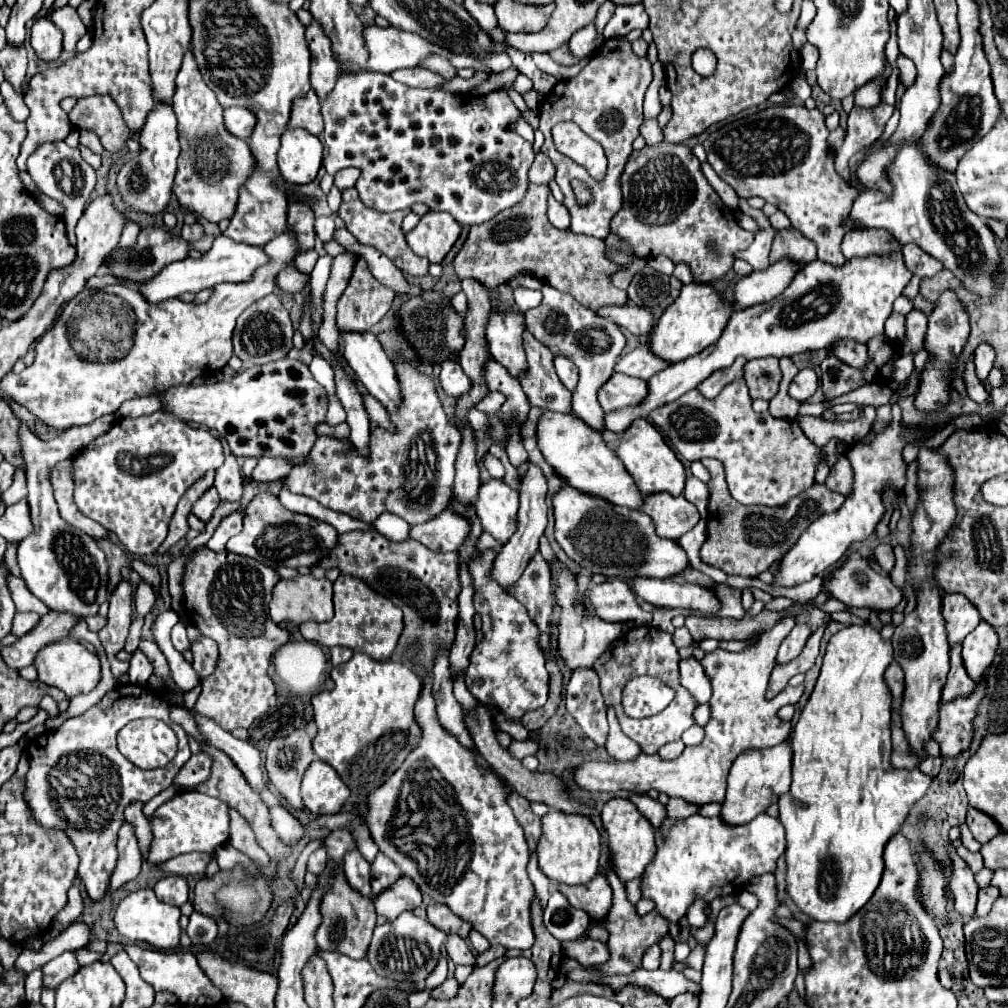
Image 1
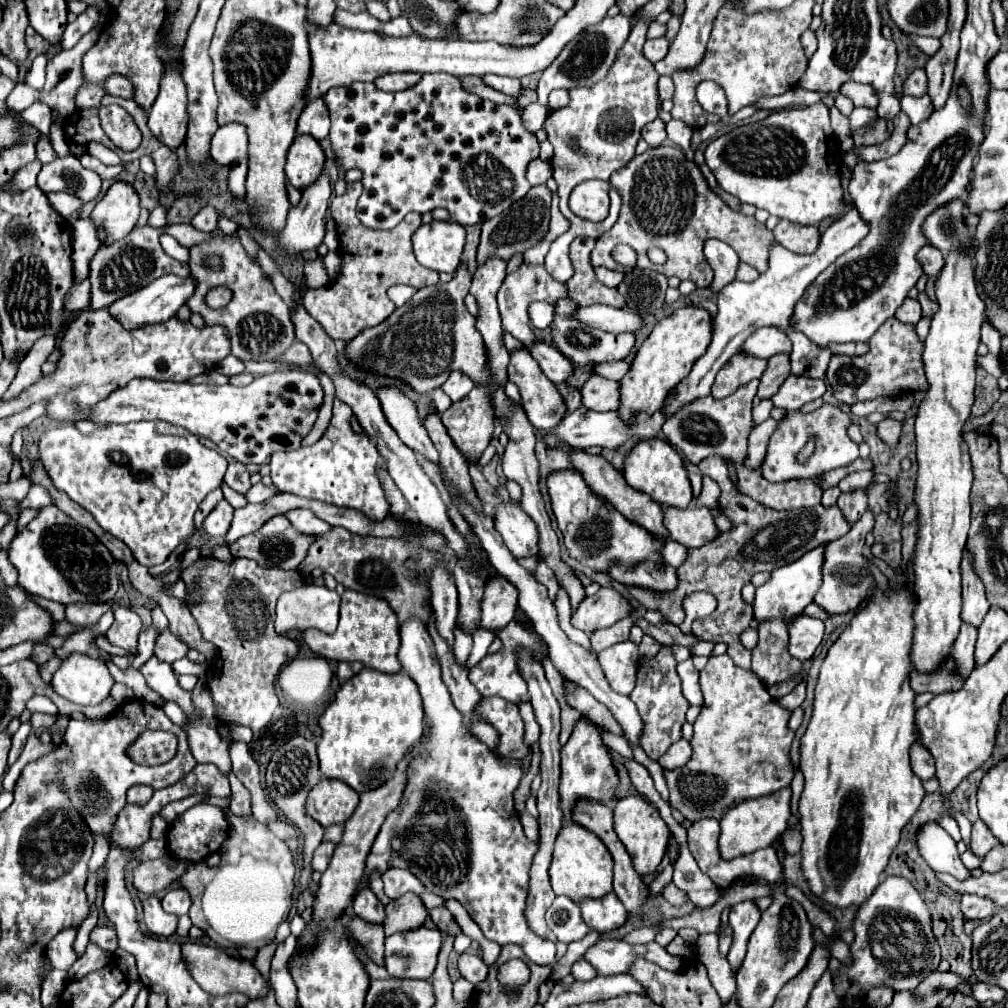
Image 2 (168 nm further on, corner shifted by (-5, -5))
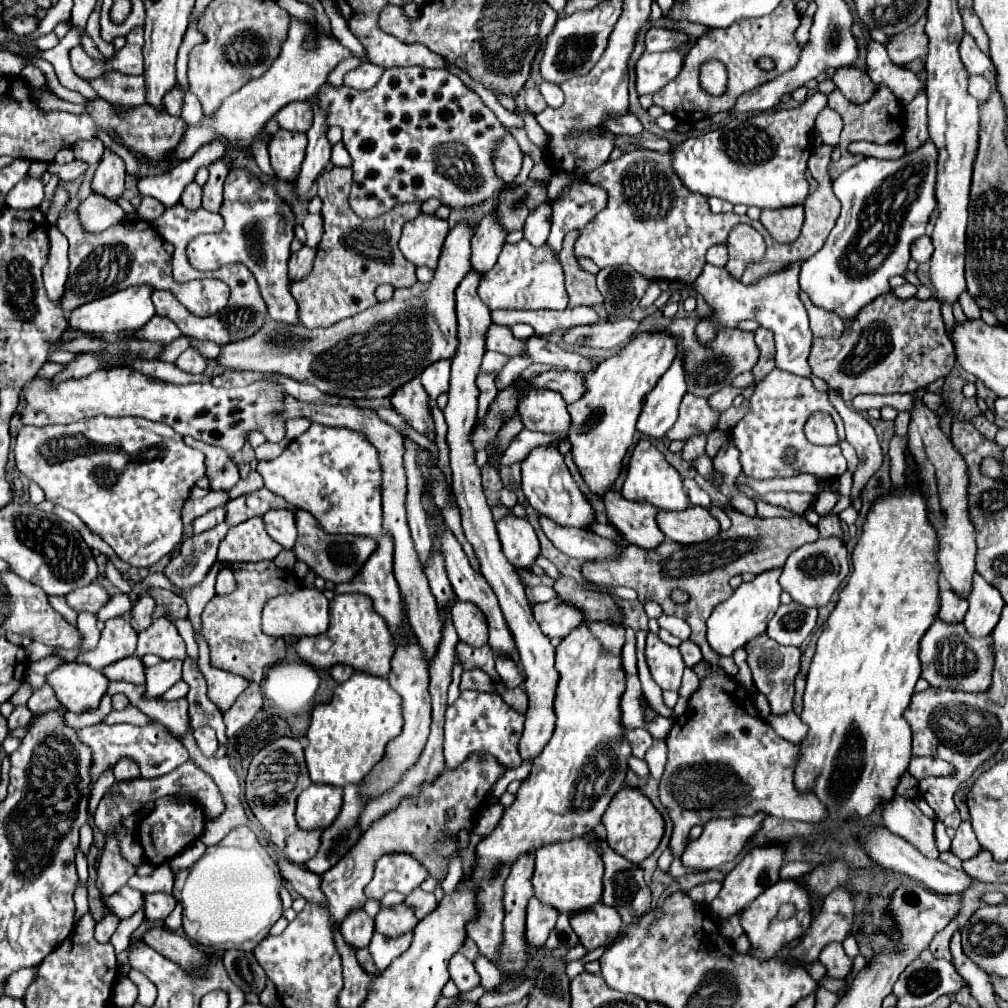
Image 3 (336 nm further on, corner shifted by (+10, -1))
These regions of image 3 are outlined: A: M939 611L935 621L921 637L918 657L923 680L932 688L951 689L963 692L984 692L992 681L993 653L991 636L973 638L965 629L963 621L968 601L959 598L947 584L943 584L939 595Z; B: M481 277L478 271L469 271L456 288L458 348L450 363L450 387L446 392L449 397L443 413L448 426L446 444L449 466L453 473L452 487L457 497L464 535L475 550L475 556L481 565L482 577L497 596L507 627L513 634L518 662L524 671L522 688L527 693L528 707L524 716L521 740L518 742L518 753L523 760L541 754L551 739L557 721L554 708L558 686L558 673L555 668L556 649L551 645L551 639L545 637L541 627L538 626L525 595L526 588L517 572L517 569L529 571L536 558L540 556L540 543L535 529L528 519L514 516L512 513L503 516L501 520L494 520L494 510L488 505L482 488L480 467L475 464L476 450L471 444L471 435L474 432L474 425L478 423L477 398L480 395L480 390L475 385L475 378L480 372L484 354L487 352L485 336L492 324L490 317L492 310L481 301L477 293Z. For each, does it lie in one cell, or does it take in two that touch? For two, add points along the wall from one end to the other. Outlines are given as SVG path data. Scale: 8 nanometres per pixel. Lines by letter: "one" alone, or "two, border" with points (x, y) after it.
A: two, border (937, 617), (948, 623), (962, 623)
B: two, border (496, 521), (495, 529), (502, 554), (516, 570)

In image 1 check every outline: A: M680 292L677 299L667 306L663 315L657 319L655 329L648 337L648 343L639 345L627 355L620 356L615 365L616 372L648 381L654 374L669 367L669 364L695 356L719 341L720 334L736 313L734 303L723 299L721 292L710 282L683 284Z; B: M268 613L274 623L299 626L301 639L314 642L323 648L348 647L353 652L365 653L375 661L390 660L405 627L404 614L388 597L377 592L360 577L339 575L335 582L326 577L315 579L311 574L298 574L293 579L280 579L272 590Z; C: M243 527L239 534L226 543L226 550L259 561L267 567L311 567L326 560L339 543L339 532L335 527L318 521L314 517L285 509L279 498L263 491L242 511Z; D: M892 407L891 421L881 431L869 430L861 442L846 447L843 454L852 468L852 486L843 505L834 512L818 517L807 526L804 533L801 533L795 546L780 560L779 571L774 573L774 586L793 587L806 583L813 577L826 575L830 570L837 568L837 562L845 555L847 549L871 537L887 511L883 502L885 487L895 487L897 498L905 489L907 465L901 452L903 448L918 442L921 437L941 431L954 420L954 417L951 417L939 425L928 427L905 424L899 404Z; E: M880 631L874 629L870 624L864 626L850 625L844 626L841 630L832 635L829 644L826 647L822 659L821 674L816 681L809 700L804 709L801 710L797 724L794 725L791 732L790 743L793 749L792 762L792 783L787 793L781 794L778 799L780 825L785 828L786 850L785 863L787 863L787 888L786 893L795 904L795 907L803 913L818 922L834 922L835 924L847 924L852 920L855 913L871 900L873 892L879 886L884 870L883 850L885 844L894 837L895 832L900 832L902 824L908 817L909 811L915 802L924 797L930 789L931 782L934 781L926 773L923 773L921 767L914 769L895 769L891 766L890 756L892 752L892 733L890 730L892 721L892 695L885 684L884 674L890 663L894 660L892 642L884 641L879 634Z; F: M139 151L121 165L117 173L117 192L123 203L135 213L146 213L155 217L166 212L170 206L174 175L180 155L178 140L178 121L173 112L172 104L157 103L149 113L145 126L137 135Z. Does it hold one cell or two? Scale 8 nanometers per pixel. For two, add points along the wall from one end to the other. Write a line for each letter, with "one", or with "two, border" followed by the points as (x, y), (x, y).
A: two, border (648, 343), (649, 347), (656, 354), (669, 363)
B: two, border (332, 583), (333, 615), (330, 619), (326, 621), (309, 620), (301, 622), (299, 625)
C: one
D: one
E: one
F: one

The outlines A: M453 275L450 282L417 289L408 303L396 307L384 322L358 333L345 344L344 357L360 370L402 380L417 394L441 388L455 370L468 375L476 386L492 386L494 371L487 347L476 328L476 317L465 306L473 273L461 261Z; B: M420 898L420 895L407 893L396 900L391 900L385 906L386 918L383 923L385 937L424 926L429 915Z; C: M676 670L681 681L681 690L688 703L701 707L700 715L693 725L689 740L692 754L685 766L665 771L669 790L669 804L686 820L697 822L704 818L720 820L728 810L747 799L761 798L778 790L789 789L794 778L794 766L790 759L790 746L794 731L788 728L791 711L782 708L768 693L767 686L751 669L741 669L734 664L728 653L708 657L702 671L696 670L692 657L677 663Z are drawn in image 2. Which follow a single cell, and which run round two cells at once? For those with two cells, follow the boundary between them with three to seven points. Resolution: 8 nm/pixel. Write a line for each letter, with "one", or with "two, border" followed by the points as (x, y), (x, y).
A: one
B: one
C: two, border (699, 671), (698, 682), (702, 695), (701, 707)

